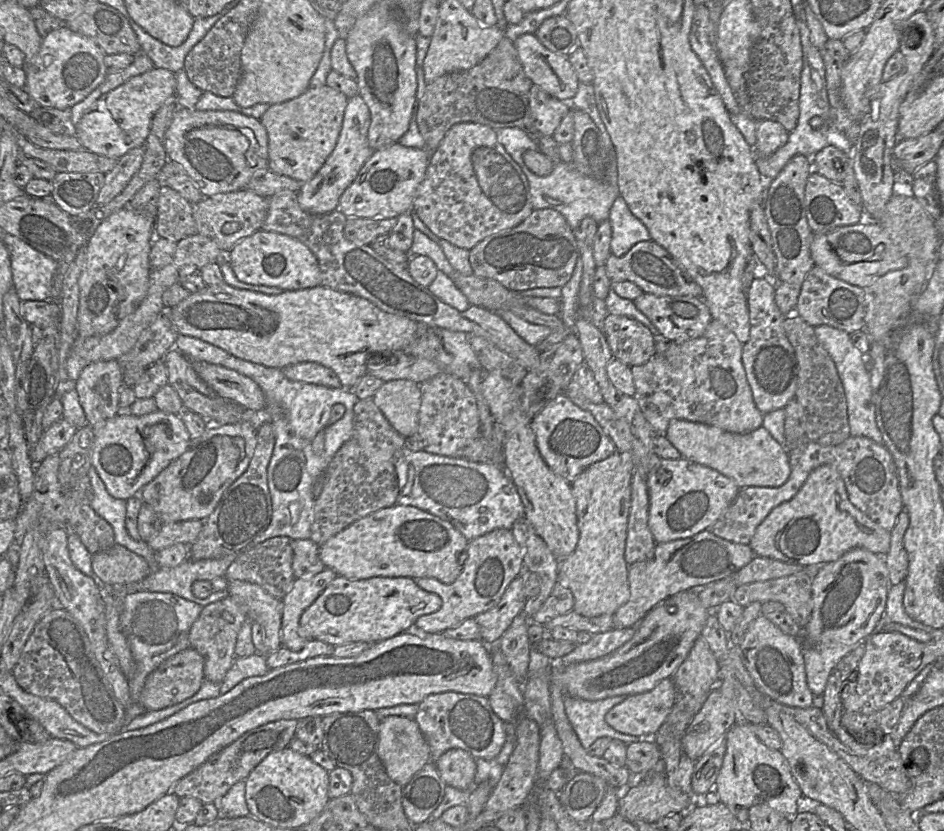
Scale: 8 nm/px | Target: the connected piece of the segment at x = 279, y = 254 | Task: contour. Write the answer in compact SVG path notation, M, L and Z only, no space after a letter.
M257 231L235 244L227 261L238 280L247 284L278 287L295 291L321 285L321 271L316 256L299 240L288 235Z

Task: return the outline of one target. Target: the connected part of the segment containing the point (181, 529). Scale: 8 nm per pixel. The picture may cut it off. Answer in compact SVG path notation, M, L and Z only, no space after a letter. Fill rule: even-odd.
M186 520L163 524L160 531L147 544L154 552L177 543L191 546L198 538L203 524L204 521L201 520Z

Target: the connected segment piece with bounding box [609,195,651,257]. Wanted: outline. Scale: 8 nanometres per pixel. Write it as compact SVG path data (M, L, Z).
M620 195L611 207L609 221L612 227L610 251L614 256L622 257L638 242L651 240L648 229L631 213Z

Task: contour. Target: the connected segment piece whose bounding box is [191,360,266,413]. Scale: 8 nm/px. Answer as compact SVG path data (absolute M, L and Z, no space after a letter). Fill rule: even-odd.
M192 360L191 363L199 378L219 396L247 409L263 413L266 399L255 381L221 365L200 360Z

